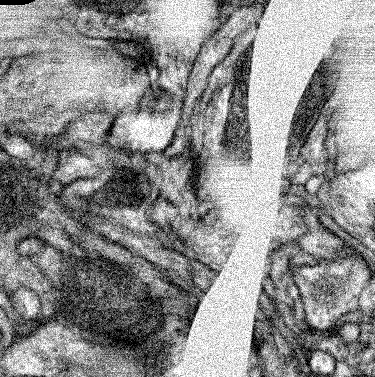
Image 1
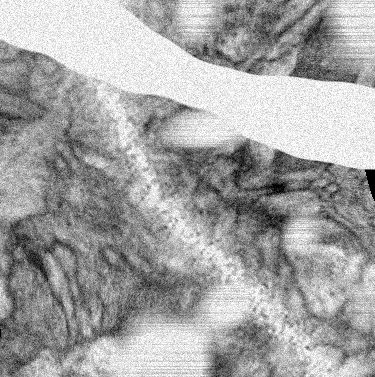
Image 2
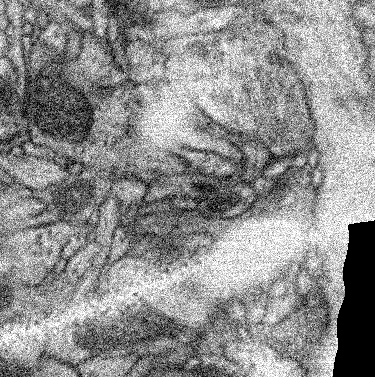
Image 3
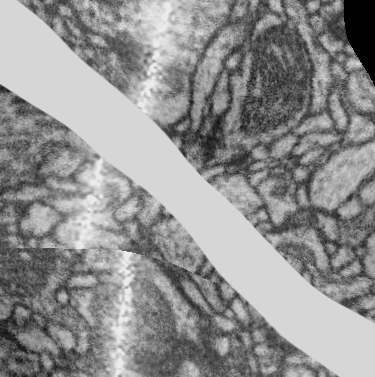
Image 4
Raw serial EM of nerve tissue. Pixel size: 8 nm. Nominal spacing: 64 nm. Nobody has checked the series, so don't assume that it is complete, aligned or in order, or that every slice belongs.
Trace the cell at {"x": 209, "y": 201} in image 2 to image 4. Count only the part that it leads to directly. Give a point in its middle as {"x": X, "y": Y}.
{"x": 126, "y": 212}

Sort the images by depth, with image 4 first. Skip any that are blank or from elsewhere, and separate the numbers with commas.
4, 1, 2, 3

